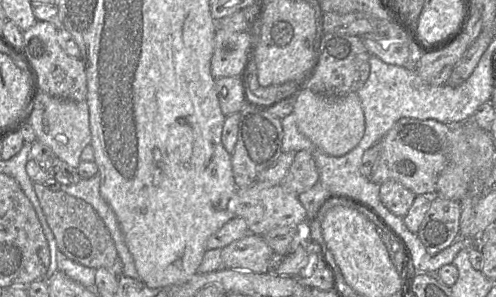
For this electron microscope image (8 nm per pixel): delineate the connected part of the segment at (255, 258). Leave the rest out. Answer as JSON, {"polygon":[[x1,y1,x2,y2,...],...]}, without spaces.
{"polygon":[[250,232,221,249,225,268,256,273,268,272,268,262,273,253,262,236]]}

